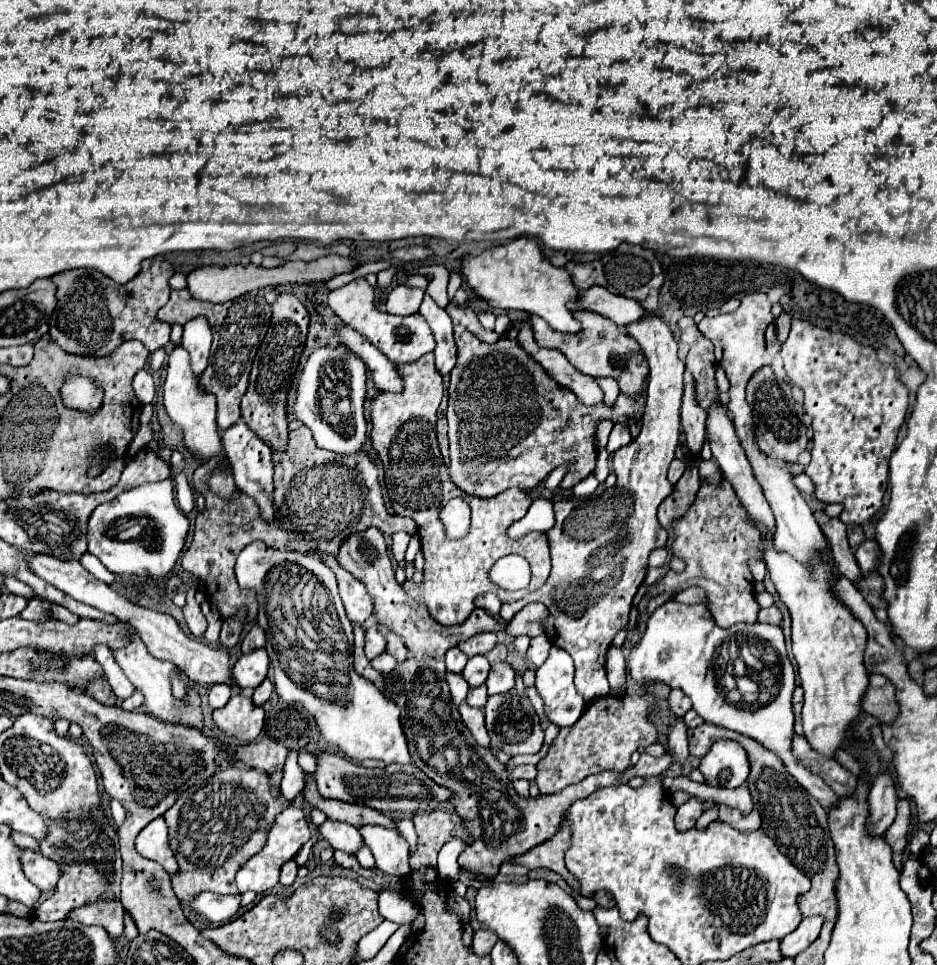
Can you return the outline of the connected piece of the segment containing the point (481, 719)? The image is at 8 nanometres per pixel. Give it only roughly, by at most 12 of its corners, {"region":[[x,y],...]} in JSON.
{"region":[[461,703],[463,723],[477,745],[491,749],[483,709]]}

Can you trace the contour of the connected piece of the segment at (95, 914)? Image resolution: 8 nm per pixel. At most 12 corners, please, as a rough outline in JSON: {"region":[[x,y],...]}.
{"region":[[101,897],[67,919],[101,925],[113,939],[123,933],[119,899]]}

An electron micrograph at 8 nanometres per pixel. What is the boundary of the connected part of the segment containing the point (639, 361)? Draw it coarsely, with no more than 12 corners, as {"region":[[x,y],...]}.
{"region":[[577,309],[579,333],[527,315],[539,347],[559,349],[581,373],[613,377],[637,395],[649,375],[633,337]]}

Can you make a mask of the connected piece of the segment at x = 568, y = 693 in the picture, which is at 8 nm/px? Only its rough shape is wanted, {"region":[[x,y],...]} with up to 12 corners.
{"region":[[553,645],[535,673],[549,721],[573,725],[585,701],[573,687],[573,659]]}

